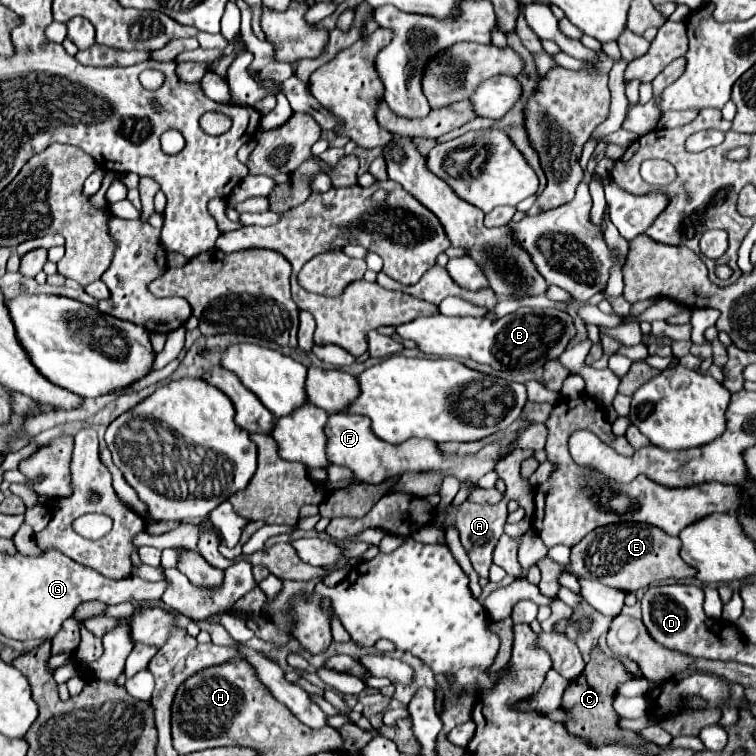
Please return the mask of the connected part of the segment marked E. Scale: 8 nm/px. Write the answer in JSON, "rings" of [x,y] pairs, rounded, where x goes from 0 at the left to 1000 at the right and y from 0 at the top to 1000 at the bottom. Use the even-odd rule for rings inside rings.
{"rings":[[[816,690],[806,696],[787,698],[779,704],[766,720],[755,725],[755,746],[750,751],[729,743],[726,738],[718,738],[710,743],[716,754],[716,770],[713,780],[716,786],[731,791],[739,780],[737,762],[739,757],[753,757],[758,762],[769,762],[776,767],[790,767],[800,775],[824,780],[824,783],[837,783],[861,772],[869,772],[872,767],[882,765],[914,765],[919,757],[909,751],[909,746],[898,735],[901,728],[901,714],[880,706],[874,698],[858,696],[858,693],[845,693],[845,690]]]}

